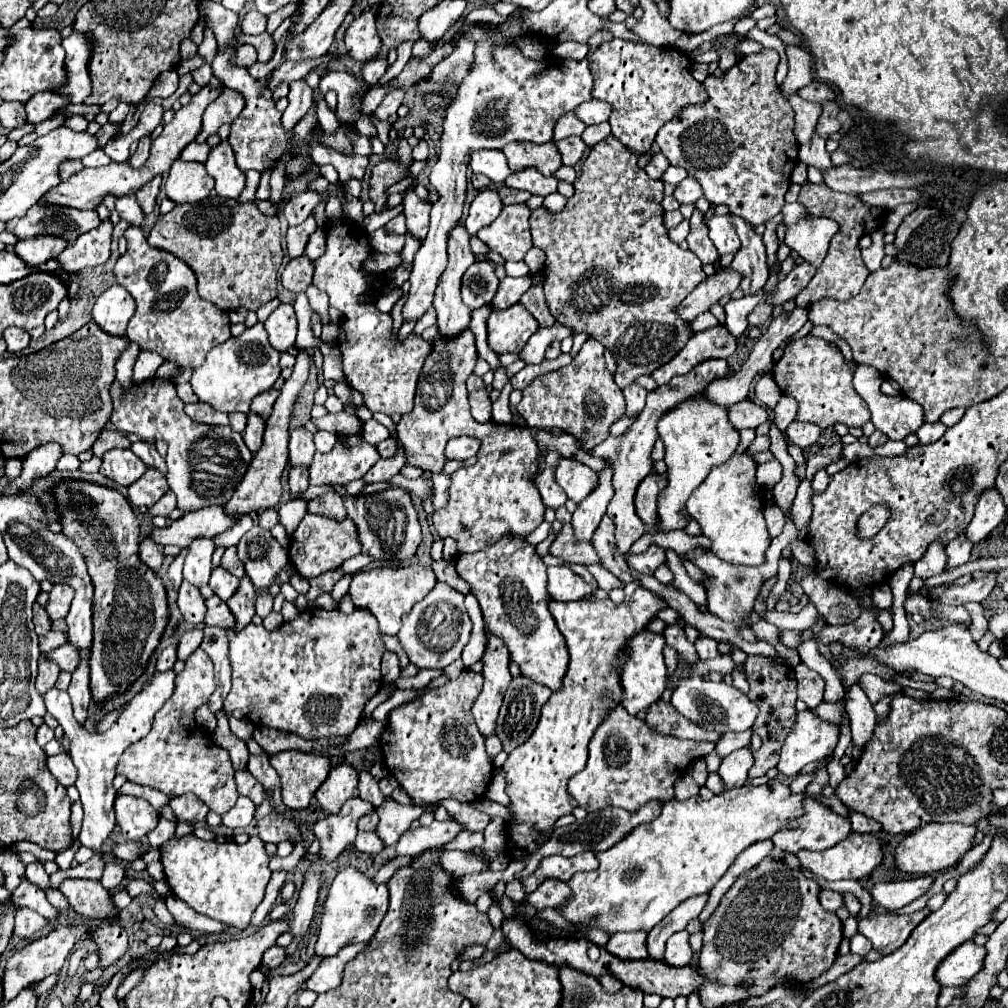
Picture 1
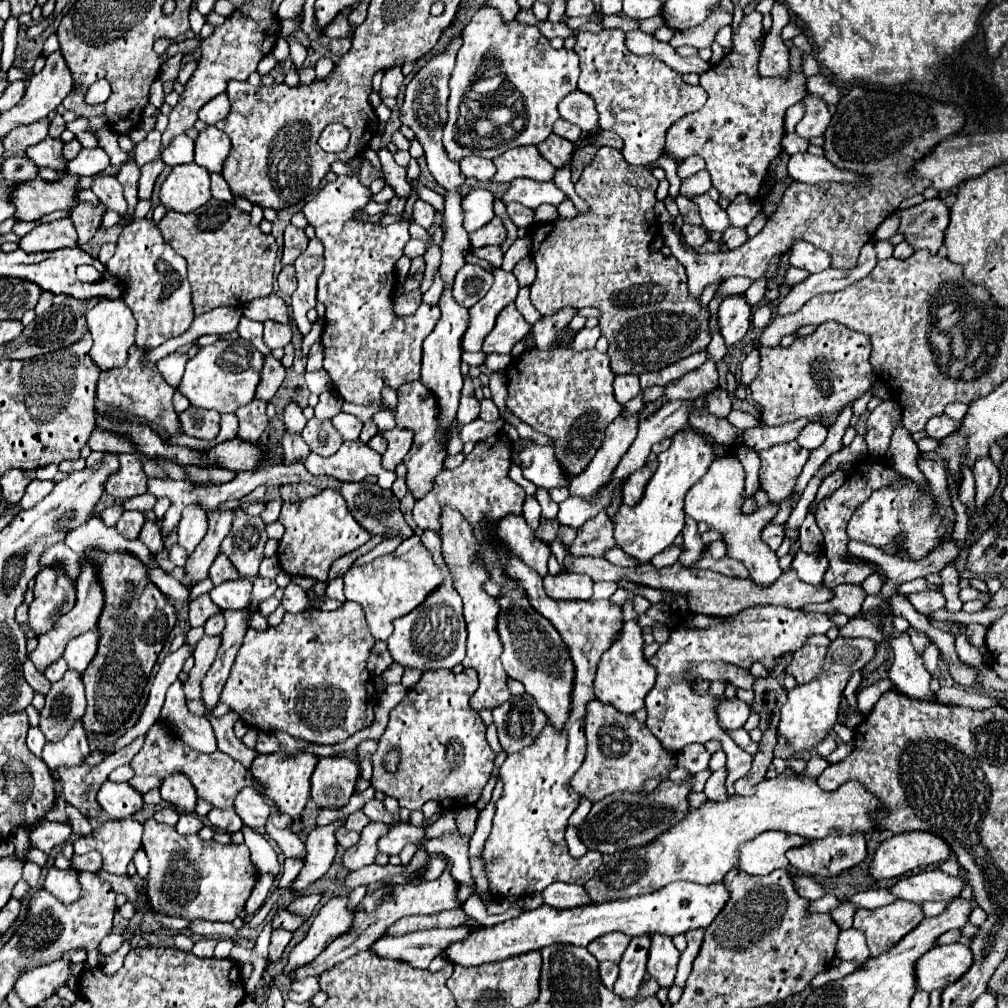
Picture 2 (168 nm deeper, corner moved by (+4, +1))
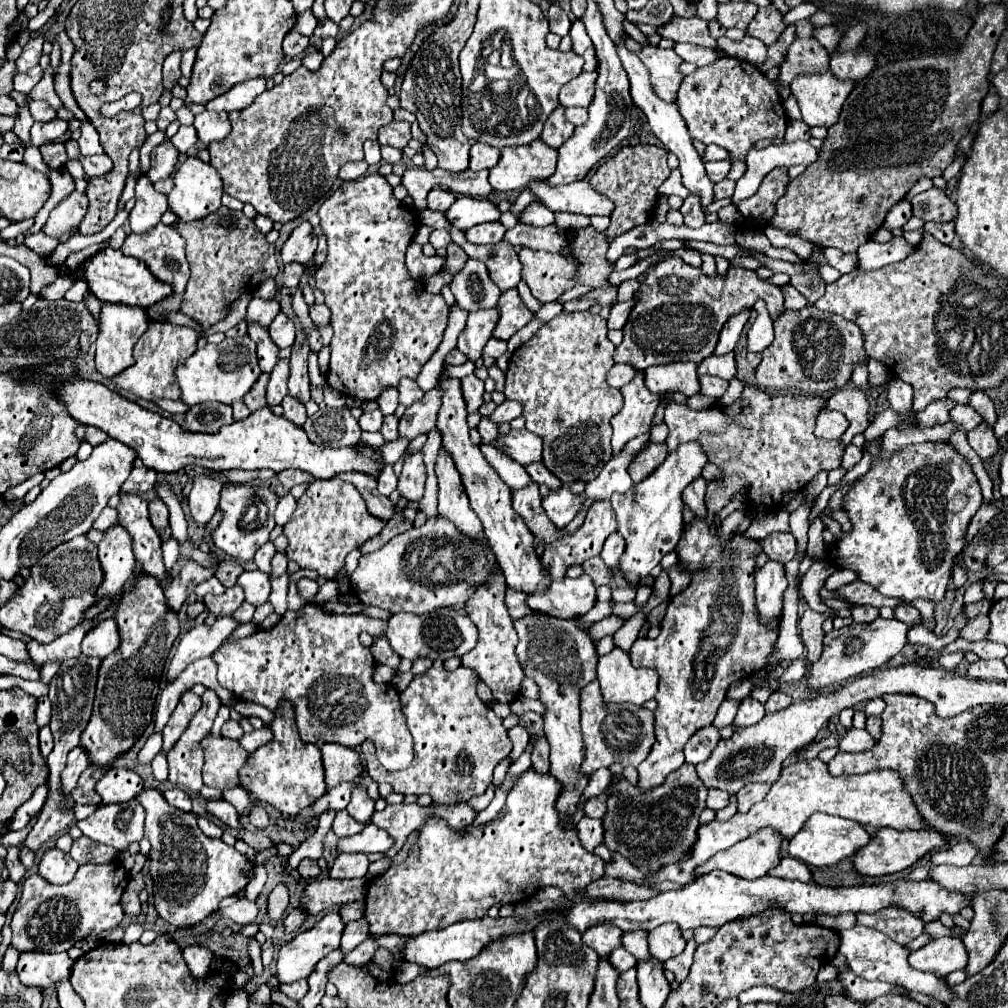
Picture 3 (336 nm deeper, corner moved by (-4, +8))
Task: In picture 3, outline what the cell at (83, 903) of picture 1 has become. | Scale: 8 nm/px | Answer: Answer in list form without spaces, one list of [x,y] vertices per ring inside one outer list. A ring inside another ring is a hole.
[[[54,847],[54,849],[44,853],[38,867],[40,867],[40,875],[46,881],[50,881],[54,885],[64,885],[64,883],[70,883],[74,879],[80,865],[70,855],[62,853],[60,849]]]

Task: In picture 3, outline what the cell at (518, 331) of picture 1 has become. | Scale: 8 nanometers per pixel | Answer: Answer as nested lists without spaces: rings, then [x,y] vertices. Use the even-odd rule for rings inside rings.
[[[508,289],[506,293],[502,293],[498,307],[500,307],[500,323],[494,329],[496,339],[508,341],[512,335],[516,335],[522,327],[526,327],[534,319],[534,315],[522,303],[516,289]]]

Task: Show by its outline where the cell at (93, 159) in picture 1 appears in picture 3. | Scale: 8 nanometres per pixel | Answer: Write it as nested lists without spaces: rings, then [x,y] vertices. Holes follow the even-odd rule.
[[[82,123],[82,135],[78,139],[78,145],[80,145],[80,155],[76,157],[76,161],[84,161],[86,157],[92,157],[92,155],[104,155],[104,147],[98,139],[98,131],[94,129],[92,123]]]

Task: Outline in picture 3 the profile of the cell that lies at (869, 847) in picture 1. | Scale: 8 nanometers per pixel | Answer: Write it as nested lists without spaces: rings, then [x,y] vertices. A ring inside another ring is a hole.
[[[816,813],[810,817],[808,825],[804,825],[804,829],[800,829],[800,833],[796,833],[790,843],[788,843],[788,853],[790,857],[806,863],[806,865],[814,865],[814,867],[828,867],[834,865],[846,857],[856,855],[864,845],[868,845],[870,837],[864,831],[864,827],[856,821],[848,821],[842,817],[832,817],[832,815],[824,815],[824,813]]]

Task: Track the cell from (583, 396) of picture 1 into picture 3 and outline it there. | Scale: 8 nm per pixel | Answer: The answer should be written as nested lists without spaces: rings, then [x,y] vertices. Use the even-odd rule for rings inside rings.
[[[562,311],[530,341],[518,347],[506,371],[506,399],[522,403],[526,429],[544,439],[544,465],[564,485],[592,481],[610,461],[610,419],[620,411],[620,389],[606,383],[616,345],[606,337],[606,321],[590,311]]]

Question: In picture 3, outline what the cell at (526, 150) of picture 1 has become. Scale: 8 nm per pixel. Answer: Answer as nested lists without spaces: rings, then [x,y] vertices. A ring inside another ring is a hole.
[[[540,139],[516,149],[502,149],[498,165],[490,171],[490,185],[496,191],[520,191],[532,179],[548,179],[556,169],[558,151]]]

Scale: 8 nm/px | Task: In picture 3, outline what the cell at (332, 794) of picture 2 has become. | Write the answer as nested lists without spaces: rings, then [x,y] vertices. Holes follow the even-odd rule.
[[[336,743],[322,745],[322,761],[324,761],[328,789],[332,789],[344,781],[354,783],[360,779],[360,775],[364,771],[360,755],[354,749],[336,745]]]

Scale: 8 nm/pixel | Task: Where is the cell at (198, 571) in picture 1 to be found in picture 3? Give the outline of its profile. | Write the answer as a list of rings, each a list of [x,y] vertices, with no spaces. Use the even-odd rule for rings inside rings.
[[[210,477],[194,479],[194,487],[188,495],[188,507],[190,507],[192,519],[198,525],[206,525],[212,519],[212,515],[216,513],[222,487],[224,483],[218,479],[210,479]]]

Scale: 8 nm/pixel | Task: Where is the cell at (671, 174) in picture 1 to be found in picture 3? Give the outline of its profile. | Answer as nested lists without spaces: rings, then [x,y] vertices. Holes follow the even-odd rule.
[[[706,145],[704,161],[720,161],[720,159],[728,159],[728,151],[720,149],[718,145]]]

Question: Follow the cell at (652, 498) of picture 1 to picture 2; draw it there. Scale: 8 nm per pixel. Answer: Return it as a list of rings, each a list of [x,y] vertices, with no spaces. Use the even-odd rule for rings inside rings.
[[[656,460],[644,464],[644,468],[640,468],[638,472],[634,472],[626,482],[624,482],[624,488],[622,488],[622,502],[626,502],[628,506],[634,506],[642,494],[644,494],[644,486],[648,484],[648,480],[652,478],[652,474],[656,472],[658,464]]]

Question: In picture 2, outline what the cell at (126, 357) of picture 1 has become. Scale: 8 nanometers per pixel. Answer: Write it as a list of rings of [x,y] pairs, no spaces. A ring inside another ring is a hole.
[[[102,298],[90,312],[86,312],[86,324],[88,324],[88,332],[92,334],[94,346],[90,350],[92,362],[98,364],[100,370],[110,370],[110,368],[118,368],[124,366],[124,362],[128,360],[128,348],[134,344],[134,332],[136,332],[136,320],[132,316],[132,310],[124,304],[122,298],[118,300],[108,300]]]

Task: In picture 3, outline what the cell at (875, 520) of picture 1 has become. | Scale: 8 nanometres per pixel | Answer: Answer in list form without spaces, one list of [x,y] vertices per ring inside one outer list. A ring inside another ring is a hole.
[[[880,441],[866,443],[874,455],[870,471],[848,491],[842,509],[848,511],[852,521],[852,533],[842,533],[842,539],[832,545],[830,561],[860,573],[860,579],[876,587],[886,597],[898,597],[906,603],[924,599],[938,605],[947,589],[954,558],[962,551],[966,527],[970,517],[980,509],[982,495],[980,485],[970,471],[968,461],[946,443],[918,443],[908,445],[896,453],[890,461],[878,463]],[[912,519],[932,519],[932,523],[915,525]]]

